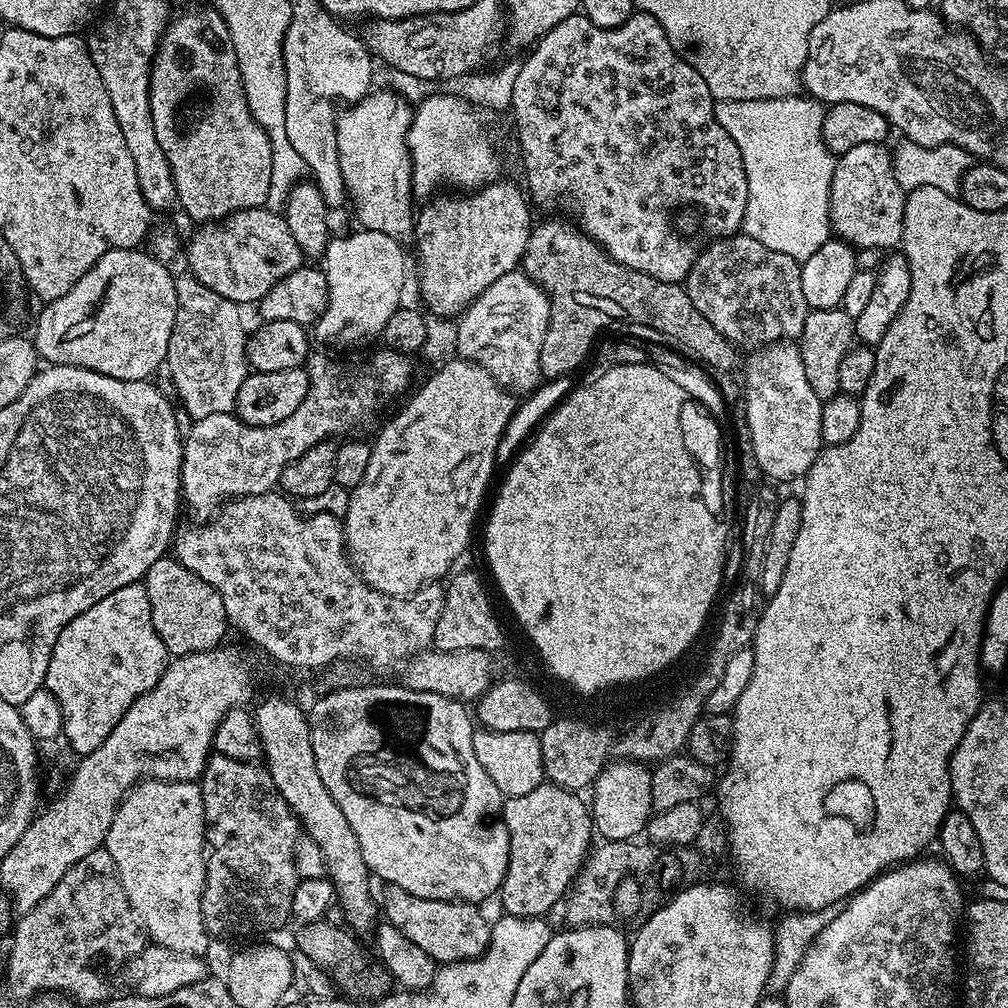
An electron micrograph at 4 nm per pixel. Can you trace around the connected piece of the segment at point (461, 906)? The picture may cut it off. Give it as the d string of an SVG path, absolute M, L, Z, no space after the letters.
M384 884L384 900L382 896L382 916L387 923L394 926L394 930L402 930L410 942L414 942L421 950L426 950L430 958L437 965L453 964L459 960L473 960L478 958L488 948L492 937L492 924L479 911L477 905L469 904L463 900L431 900L430 898L418 898L418 894L410 894L410 890L402 890L402 886Z

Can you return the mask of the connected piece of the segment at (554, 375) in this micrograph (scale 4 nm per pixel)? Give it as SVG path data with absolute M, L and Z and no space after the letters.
M567 219L564 220L544 220L541 224L539 221L539 223L533 227L530 238L526 242L524 256L520 259L520 268L522 271L548 295L548 301L550 302L550 322L546 326L546 339L542 342L542 358L540 359L540 374L545 381L557 379L559 376L572 376L573 373L575 373L575 368L587 358L588 351L590 351L591 348L593 351L594 345L597 343L598 337L601 334L636 334L632 332L638 331L639 328L649 328L649 330L652 331L652 337L650 337L651 343L672 348L674 351L680 353L685 360L703 366L705 369L711 370L711 368L713 368L716 372L728 372L735 366L736 352L738 352L737 345L727 340L695 309L694 304L681 285L662 282L658 278L650 278L650 274L642 274L638 270L630 270L630 266L622 266L614 258L610 258L610 254L600 244L595 244L586 233L581 232L575 223L569 222Z

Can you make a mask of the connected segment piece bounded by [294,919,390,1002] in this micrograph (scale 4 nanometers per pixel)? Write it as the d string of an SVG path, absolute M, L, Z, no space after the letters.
M326 919L315 920L309 924L297 927L295 951L306 954L310 962L318 966L327 968L332 973L332 978L337 989L340 988L345 997L350 1000L359 1000L361 1002L371 1002L373 1000L382 1000L389 995L390 977L384 965L371 951L368 952L355 940L347 927L339 928L331 925Z

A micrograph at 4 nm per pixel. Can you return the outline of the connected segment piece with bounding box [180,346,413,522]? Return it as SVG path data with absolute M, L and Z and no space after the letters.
M387 346L381 349L381 352L374 353L369 360L335 360L332 356L309 355L306 367L310 386L306 390L306 398L302 398L302 406L298 406L298 410L294 410L290 418L282 418L282 422L277 424L255 428L242 422L231 412L210 414L208 418L191 421L192 429L189 432L187 429L182 436L184 453L180 467L180 491L186 512L188 508L189 514L196 519L193 521L211 520L221 505L233 498L273 491L280 483L282 470L290 466L294 458L302 458L302 454L306 454L310 446L318 446L323 440L359 433L356 431L366 427L375 418L376 412L382 411L391 400L398 399L404 391L407 393L413 387L413 357L406 352L395 352Z

